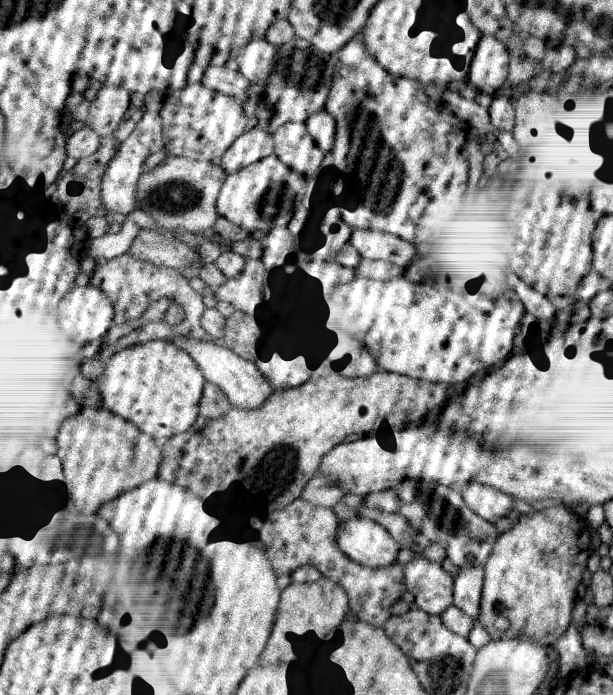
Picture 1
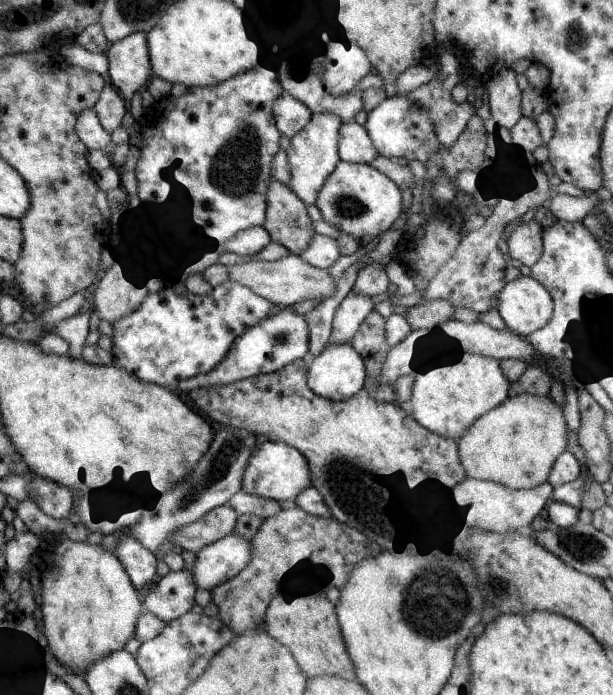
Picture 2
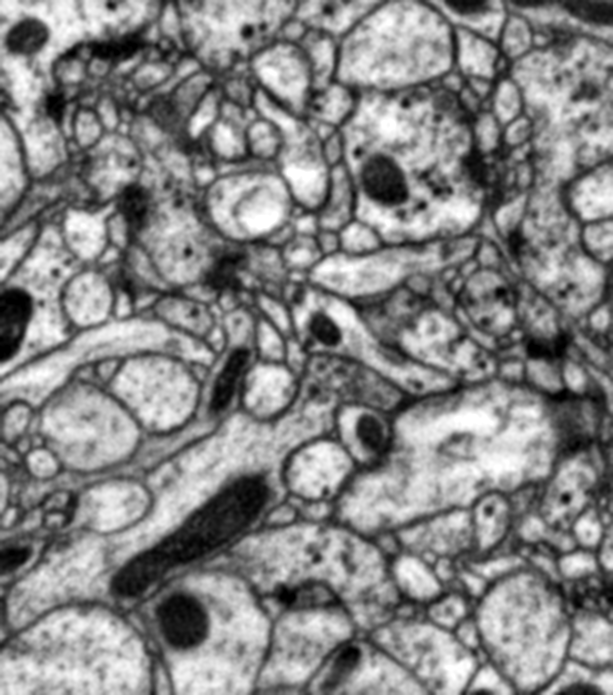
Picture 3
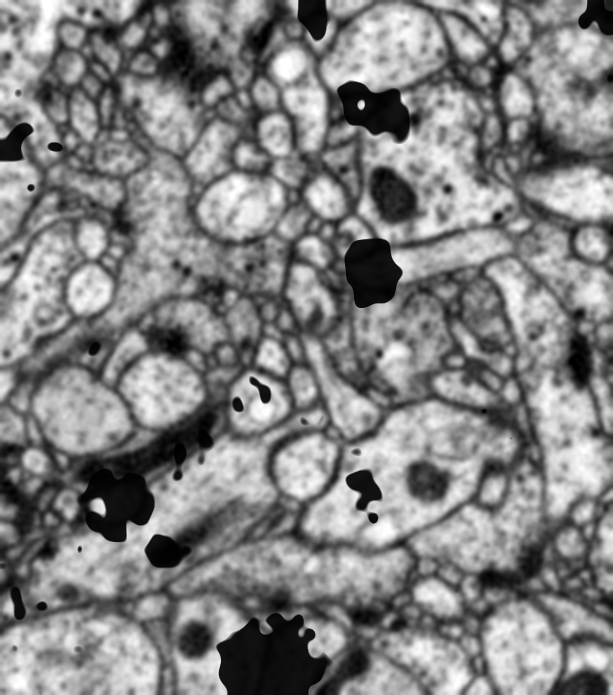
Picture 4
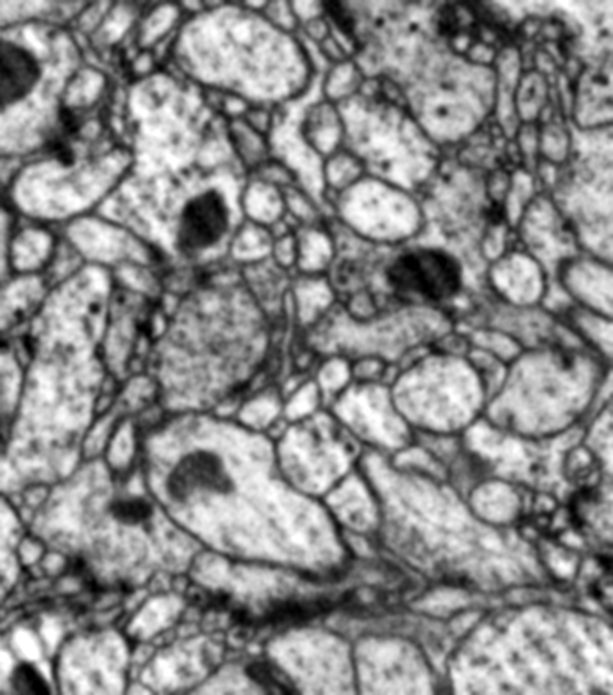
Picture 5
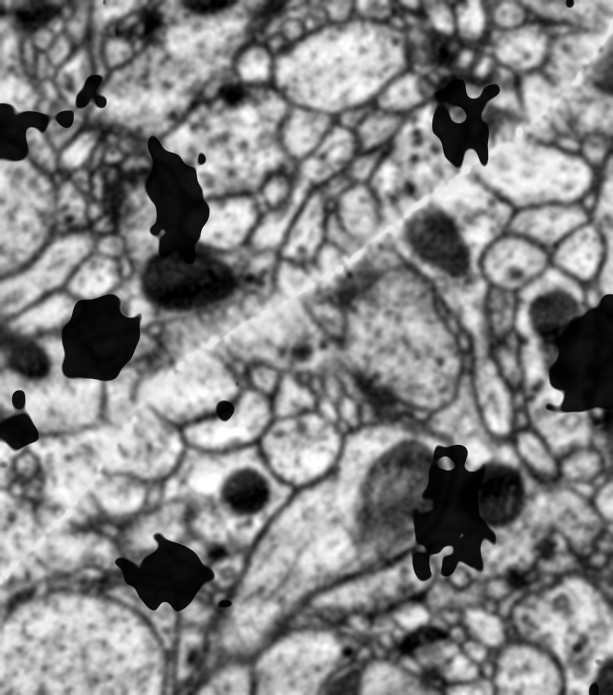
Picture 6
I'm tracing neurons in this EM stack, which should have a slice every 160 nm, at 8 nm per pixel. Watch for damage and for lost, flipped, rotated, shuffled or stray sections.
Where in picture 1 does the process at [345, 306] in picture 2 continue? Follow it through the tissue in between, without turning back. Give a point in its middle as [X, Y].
[244, 293]

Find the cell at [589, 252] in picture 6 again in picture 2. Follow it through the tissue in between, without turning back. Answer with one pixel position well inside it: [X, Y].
[3, 234]

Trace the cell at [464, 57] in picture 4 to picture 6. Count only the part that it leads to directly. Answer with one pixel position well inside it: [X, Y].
[440, 16]

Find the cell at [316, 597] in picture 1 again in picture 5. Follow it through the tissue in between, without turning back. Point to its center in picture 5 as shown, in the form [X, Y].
[319, 662]

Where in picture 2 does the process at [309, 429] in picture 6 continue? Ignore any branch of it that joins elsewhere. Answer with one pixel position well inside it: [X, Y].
[275, 471]

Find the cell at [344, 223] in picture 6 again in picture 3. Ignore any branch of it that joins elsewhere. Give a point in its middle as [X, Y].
[301, 160]

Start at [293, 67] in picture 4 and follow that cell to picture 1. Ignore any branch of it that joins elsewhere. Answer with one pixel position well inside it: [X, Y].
[254, 61]

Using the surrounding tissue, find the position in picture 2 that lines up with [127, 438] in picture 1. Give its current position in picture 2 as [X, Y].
[485, 438]

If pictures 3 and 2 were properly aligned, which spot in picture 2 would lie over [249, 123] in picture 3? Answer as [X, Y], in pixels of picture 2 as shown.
[363, 123]

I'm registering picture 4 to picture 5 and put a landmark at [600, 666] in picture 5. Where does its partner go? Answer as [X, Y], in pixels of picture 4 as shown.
[12, 666]

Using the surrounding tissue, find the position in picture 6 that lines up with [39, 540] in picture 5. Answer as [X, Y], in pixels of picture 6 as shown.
[581, 533]

